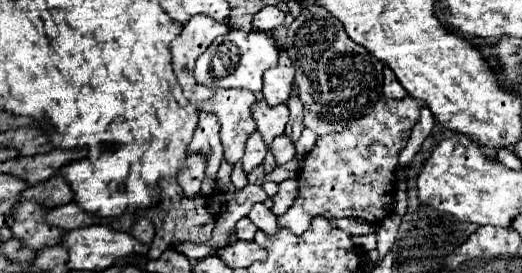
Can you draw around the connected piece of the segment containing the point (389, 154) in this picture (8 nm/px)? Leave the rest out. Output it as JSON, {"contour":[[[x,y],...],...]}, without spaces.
{"contour":[[[382,97],[372,107],[372,113],[364,115],[356,123],[350,123],[344,131],[318,137],[314,149],[306,155],[300,177],[298,197],[292,207],[278,217],[280,227],[300,235],[310,227],[312,217],[360,217],[368,223],[380,223],[392,213],[394,169],[398,165],[398,151],[406,145],[412,125],[420,117],[420,107],[426,103],[414,97],[400,101]]]}

